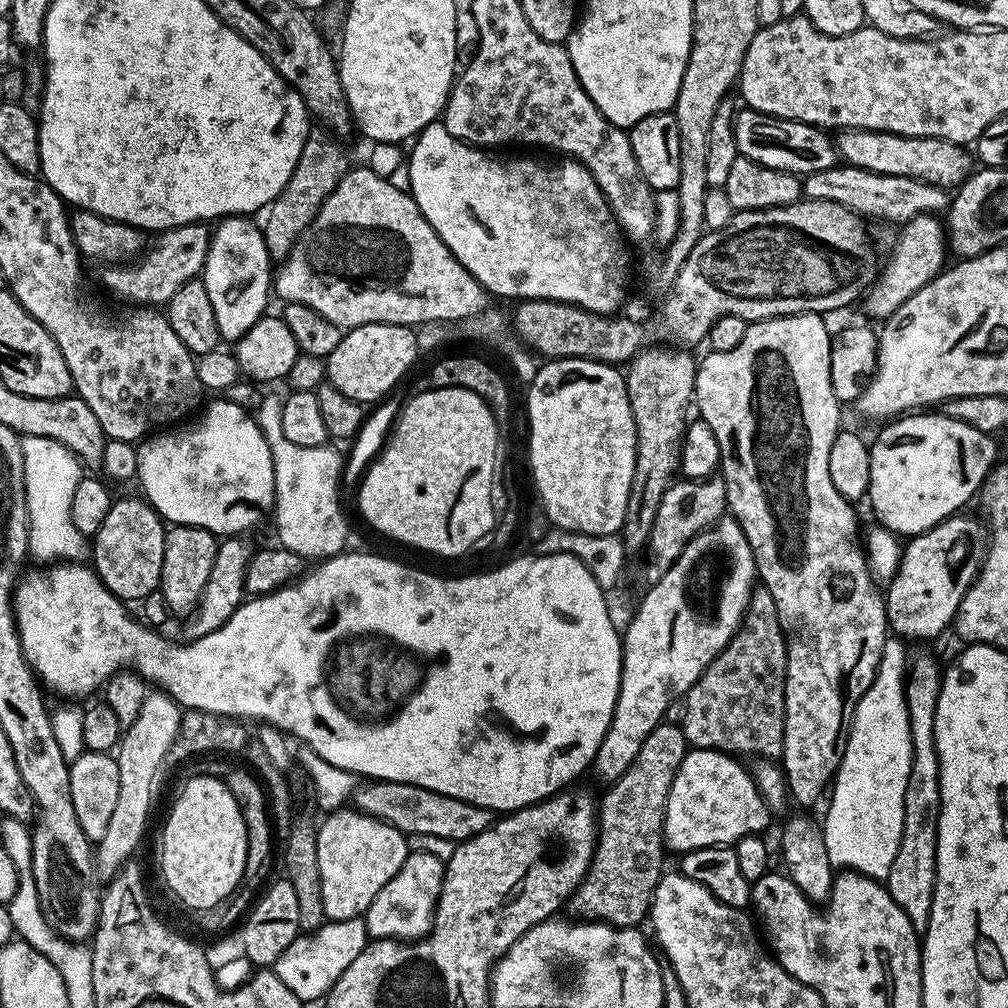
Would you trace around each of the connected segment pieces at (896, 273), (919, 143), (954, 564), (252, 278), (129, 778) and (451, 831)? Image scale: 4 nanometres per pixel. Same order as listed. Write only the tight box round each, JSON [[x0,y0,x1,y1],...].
[[868,215,950,322],[834,128,974,190],[884,514,988,641],[202,216,274,342],[94,690,182,882],[350,780,494,842]]

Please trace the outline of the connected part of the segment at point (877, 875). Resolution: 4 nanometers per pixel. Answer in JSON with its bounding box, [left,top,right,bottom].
[822,638,912,881]

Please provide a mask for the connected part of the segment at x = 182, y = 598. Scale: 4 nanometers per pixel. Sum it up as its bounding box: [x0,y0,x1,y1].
[158,524,218,618]

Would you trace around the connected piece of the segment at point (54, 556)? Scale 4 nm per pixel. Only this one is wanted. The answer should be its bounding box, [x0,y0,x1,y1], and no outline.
[21,436,86,562]

